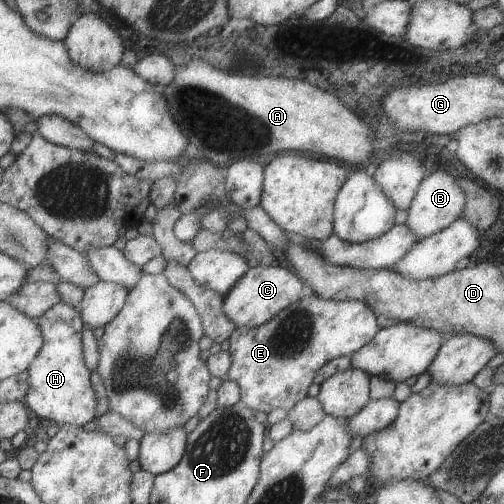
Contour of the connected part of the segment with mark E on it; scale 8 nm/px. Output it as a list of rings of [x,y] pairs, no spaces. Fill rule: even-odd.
[[[318,295],[298,300],[256,328],[236,327],[230,335],[231,367],[228,371],[230,381],[241,388],[242,402],[256,413],[269,413],[275,408],[289,411],[298,401],[308,397],[308,388],[315,381],[318,370],[329,360],[339,356],[351,356],[368,344],[381,329],[375,312],[359,300],[326,300]]]

